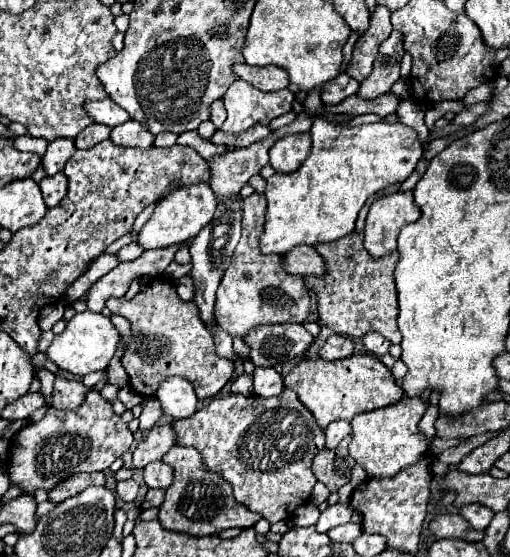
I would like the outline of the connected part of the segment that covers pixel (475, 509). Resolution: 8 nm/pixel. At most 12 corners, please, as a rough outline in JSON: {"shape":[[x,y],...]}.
{"shape":[[481,504],[461,508],[461,516],[477,528],[485,530],[493,512]]}

